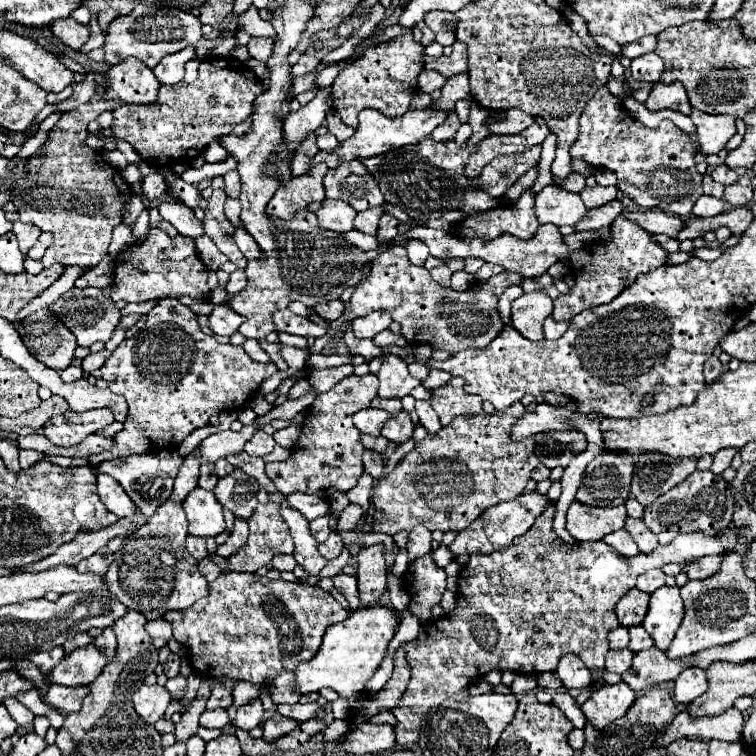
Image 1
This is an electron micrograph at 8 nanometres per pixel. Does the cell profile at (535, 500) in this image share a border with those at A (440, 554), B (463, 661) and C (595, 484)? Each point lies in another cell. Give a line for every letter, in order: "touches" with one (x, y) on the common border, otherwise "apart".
A: touches (450, 552)
B: touches (514, 537)
C: apart

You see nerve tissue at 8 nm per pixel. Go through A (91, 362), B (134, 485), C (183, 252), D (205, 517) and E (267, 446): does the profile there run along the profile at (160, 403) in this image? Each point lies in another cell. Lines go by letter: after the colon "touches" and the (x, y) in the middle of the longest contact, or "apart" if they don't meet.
A: touches (106, 361)
B: touches (136, 454)
C: touches (169, 296)
D: apart
E: apart

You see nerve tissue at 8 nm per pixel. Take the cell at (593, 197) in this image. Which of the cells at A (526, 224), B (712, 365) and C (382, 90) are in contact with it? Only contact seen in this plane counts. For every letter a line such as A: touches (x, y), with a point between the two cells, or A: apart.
A: apart
B: apart
C: apart

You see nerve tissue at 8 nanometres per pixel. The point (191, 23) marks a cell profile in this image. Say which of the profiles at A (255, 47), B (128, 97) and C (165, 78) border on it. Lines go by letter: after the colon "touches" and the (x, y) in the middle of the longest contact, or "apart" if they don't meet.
A: apart
B: touches (138, 60)
C: touches (171, 54)

